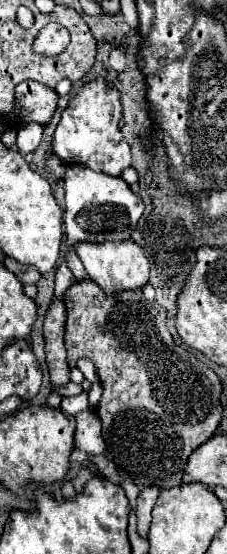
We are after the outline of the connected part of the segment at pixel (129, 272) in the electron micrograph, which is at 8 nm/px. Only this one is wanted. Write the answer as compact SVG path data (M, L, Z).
M130 239L120 241L120 243L80 243L80 245L76 245L74 251L80 257L80 261L84 263L90 279L100 289L104 289L104 293L108 293L108 295L128 291L128 289L142 289L148 283L148 275L150 275L148 259L146 259L142 247Z

